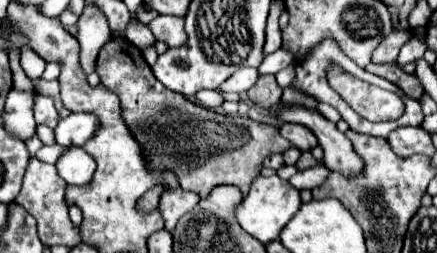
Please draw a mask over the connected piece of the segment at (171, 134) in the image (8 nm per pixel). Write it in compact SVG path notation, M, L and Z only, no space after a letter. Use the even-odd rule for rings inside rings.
M110 37L110 41L102 45L102 49L98 53L96 73L100 75L102 85L120 97L124 123L128 123L132 137L138 141L148 169L174 171L178 175L180 187L186 191L194 191L200 197L206 197L210 193L210 189L216 185L236 185L246 195L252 179L256 175L260 175L264 159L272 153L284 153L290 147L290 141L286 141L278 133L278 129L274 129L270 125L256 123L248 115L244 115L244 117L242 115L222 115L212 109L204 109L196 103L190 103L184 95L164 89L164 85L160 85L160 81L156 81L150 65L144 61L140 49L134 47L128 39L120 41L120 37Z

